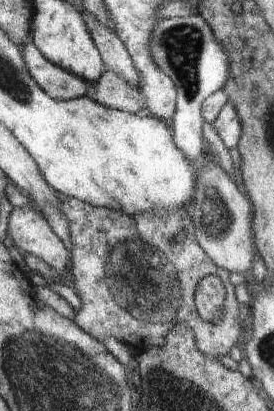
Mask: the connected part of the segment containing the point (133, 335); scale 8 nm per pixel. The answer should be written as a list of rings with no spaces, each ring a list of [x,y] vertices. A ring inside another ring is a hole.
[[[62,197],[61,212],[68,220],[73,249],[70,251],[74,291],[82,302],[80,309],[74,309],[74,323],[91,335],[97,342],[116,339],[130,345],[139,353],[151,348],[160,348],[166,336],[178,324],[188,324],[193,331],[198,351],[212,358],[220,359],[230,349],[244,340],[241,319],[238,316],[240,302],[234,297],[234,285],[230,283],[228,270],[218,267],[203,252],[195,238],[190,215],[180,209],[172,213],[150,211],[135,218],[124,217],[123,213],[108,211],[104,206],[93,206],[78,198]],[[204,276],[217,276],[225,289],[225,300],[221,318],[216,323],[204,321],[197,312],[195,295],[197,284]]]

